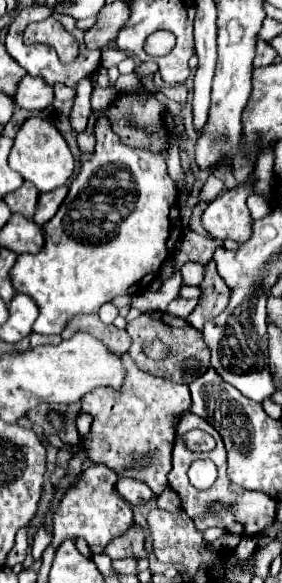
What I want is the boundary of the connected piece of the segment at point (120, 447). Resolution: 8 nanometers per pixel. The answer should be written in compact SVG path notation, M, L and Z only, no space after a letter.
M128 353L120 359L126 369L122 387L96 387L82 399L82 411L94 415L92 429L86 435L86 451L90 461L108 465L118 477L136 477L148 483L158 495L168 487L166 475L172 469L170 449L174 441L174 421L178 413L190 409L190 391L188 385L140 371Z

